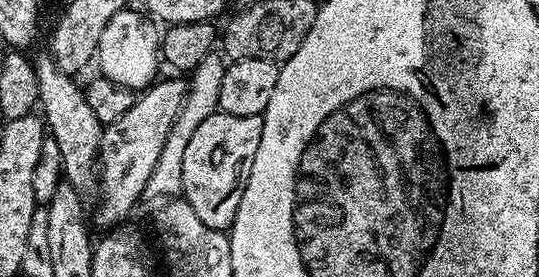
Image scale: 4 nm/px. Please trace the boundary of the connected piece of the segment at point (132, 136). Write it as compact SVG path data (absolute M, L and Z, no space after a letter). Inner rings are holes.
M170 76L174 77L167 81L155 80L128 111L103 128L97 159L101 192L117 195L122 202L143 200L156 159L160 159L160 151L164 151L164 139L168 139L168 131L172 131L172 123L186 102L187 82L181 76Z

